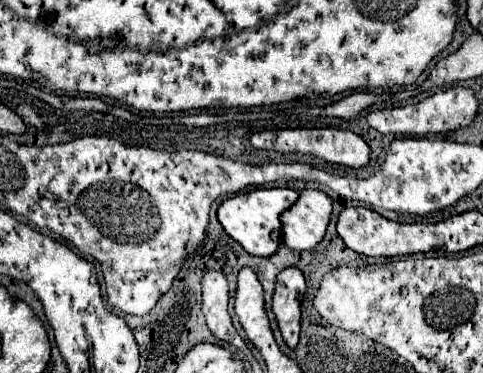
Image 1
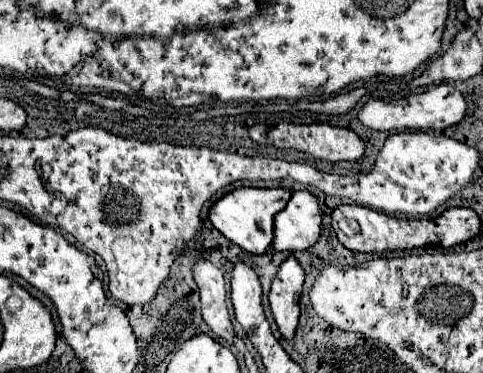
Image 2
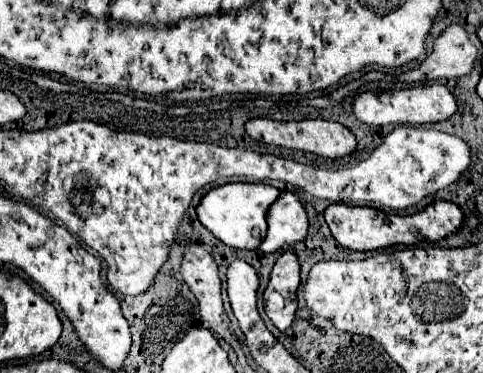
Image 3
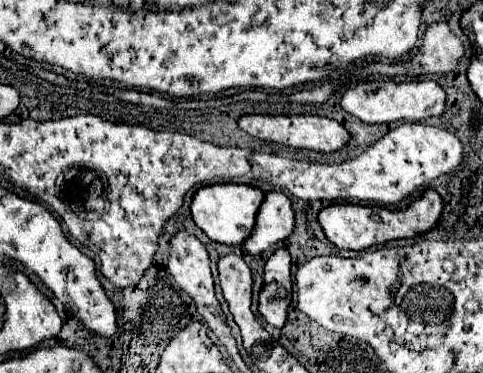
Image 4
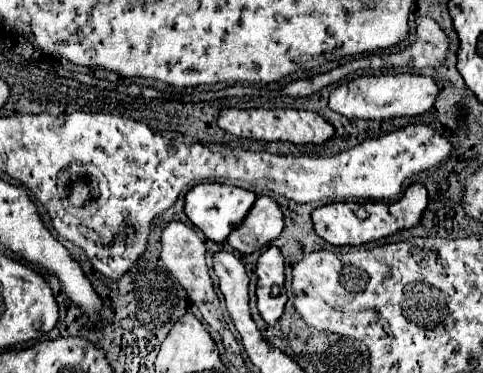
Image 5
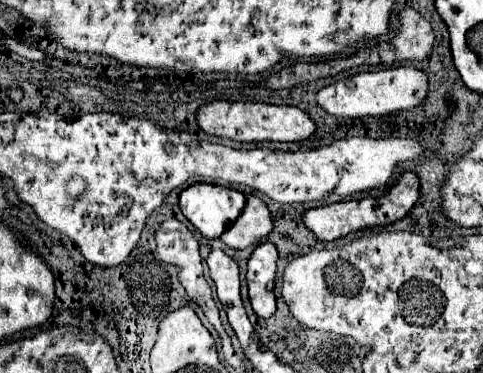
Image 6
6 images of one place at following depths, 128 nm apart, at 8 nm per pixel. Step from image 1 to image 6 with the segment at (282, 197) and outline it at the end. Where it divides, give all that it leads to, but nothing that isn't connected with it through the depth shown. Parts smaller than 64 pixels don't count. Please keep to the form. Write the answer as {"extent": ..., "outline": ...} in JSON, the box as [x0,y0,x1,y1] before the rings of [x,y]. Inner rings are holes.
{"extent":[180,184,246,238],"outline":[[[192,184],[180,192],[180,210],[204,238],[218,238],[244,210],[246,196],[216,184]]]}

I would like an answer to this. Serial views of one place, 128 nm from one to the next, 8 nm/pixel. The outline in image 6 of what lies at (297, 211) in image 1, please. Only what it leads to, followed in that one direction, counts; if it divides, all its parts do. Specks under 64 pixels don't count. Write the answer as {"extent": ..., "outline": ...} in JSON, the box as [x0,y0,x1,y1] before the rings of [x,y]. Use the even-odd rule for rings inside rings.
{"extent":[220,196,272,250],"outline":[[[248,196],[244,212],[236,218],[236,222],[220,236],[220,240],[234,250],[248,248],[264,240],[272,230],[272,218],[266,204],[258,196]]]}

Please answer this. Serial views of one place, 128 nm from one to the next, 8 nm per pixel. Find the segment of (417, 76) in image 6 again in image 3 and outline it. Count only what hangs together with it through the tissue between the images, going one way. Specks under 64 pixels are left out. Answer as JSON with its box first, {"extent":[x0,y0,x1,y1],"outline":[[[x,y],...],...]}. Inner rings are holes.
{"extent":[352,84,456,126],"outline":[[[442,84],[430,86],[414,86],[406,90],[390,90],[390,92],[362,92],[352,102],[354,116],[370,126],[386,126],[386,124],[430,124],[448,120],[456,112],[456,98]]]}

